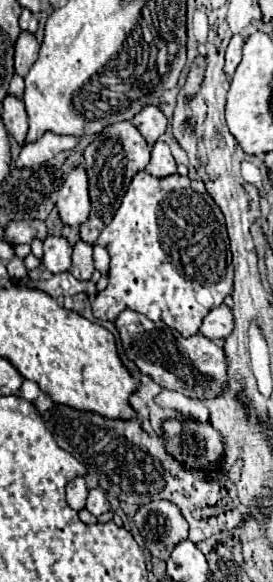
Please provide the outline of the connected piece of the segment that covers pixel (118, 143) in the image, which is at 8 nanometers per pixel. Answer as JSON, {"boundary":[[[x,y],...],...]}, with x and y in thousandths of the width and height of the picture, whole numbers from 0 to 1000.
{"boundary":[[[436,210],[436,213],[392,216],[311,254],[311,289],[326,299],[326,333],[333,333],[341,361],[326,375],[297,385],[304,416],[326,416],[326,423],[348,423],[363,399],[385,392],[399,378],[414,378],[414,368],[429,364],[429,354],[443,351],[443,340],[480,306],[509,292],[524,292],[538,278],[546,278],[546,247],[531,244],[531,237],[516,237],[516,227],[480,210]]]}

